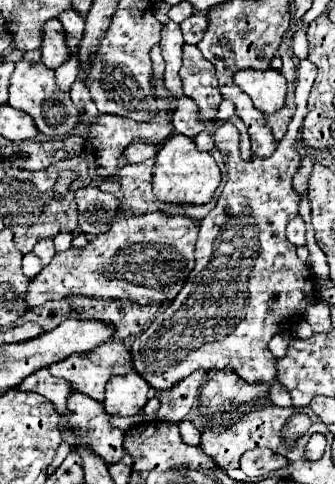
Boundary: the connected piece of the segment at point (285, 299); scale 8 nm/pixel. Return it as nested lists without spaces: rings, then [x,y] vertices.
[[[162,54],[166,62],[166,74],[164,84],[172,92],[172,96],[178,100],[178,108],[174,112],[172,124],[176,126],[176,132],[186,134],[194,139],[200,132],[212,132],[216,140],[216,148],[224,156],[224,164],[228,168],[228,182],[214,206],[214,210],[202,220],[200,234],[196,240],[196,266],[190,272],[186,284],[178,292],[178,296],[160,312],[160,316],[134,340],[132,344],[132,360],[134,370],[140,372],[140,376],[154,388],[164,390],[176,384],[176,380],[182,380],[184,376],[192,374],[198,368],[232,368],[242,380],[252,384],[266,384],[270,388],[270,402],[276,406],[290,406],[290,392],[280,384],[276,378],[276,358],[268,350],[268,342],[278,332],[284,332],[284,328],[290,328],[298,314],[306,310],[306,306],[314,300],[318,300],[318,294],[314,290],[314,278],[306,264],[298,258],[296,246],[286,240],[286,224],[298,216],[300,208],[300,196],[292,186],[292,176],[296,174],[300,166],[300,152],[296,152],[296,140],[300,130],[300,120],[306,112],[306,100],[310,94],[310,88],[316,78],[316,66],[310,60],[298,62],[298,80],[296,80],[296,104],[298,110],[288,126],[286,136],[278,142],[278,148],[268,158],[240,158],[238,150],[238,130],[224,122],[222,126],[214,126],[216,120],[202,120],[198,106],[182,92],[178,70],[182,66],[182,54]]]

